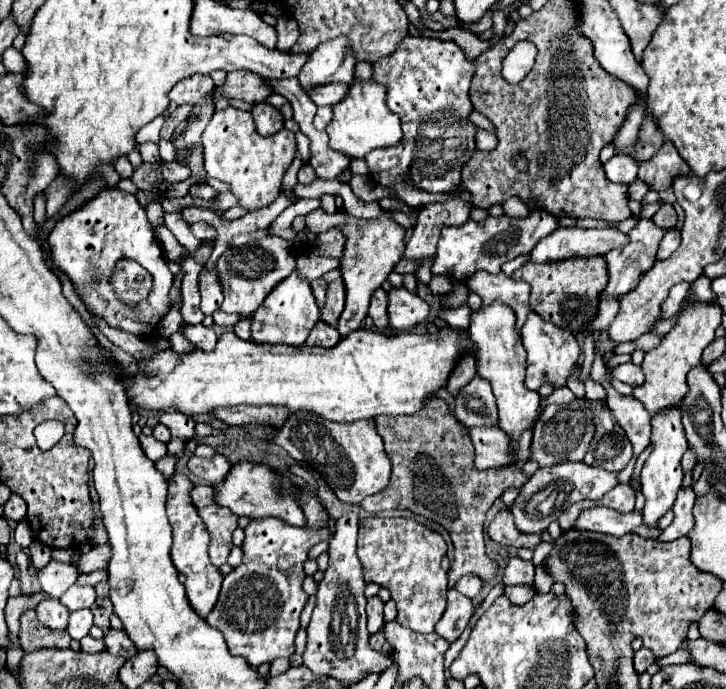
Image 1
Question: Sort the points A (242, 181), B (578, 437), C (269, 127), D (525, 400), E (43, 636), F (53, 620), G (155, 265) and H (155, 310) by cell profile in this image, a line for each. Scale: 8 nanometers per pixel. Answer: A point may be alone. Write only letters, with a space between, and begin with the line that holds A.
A
B
C
D
E
F
G H

